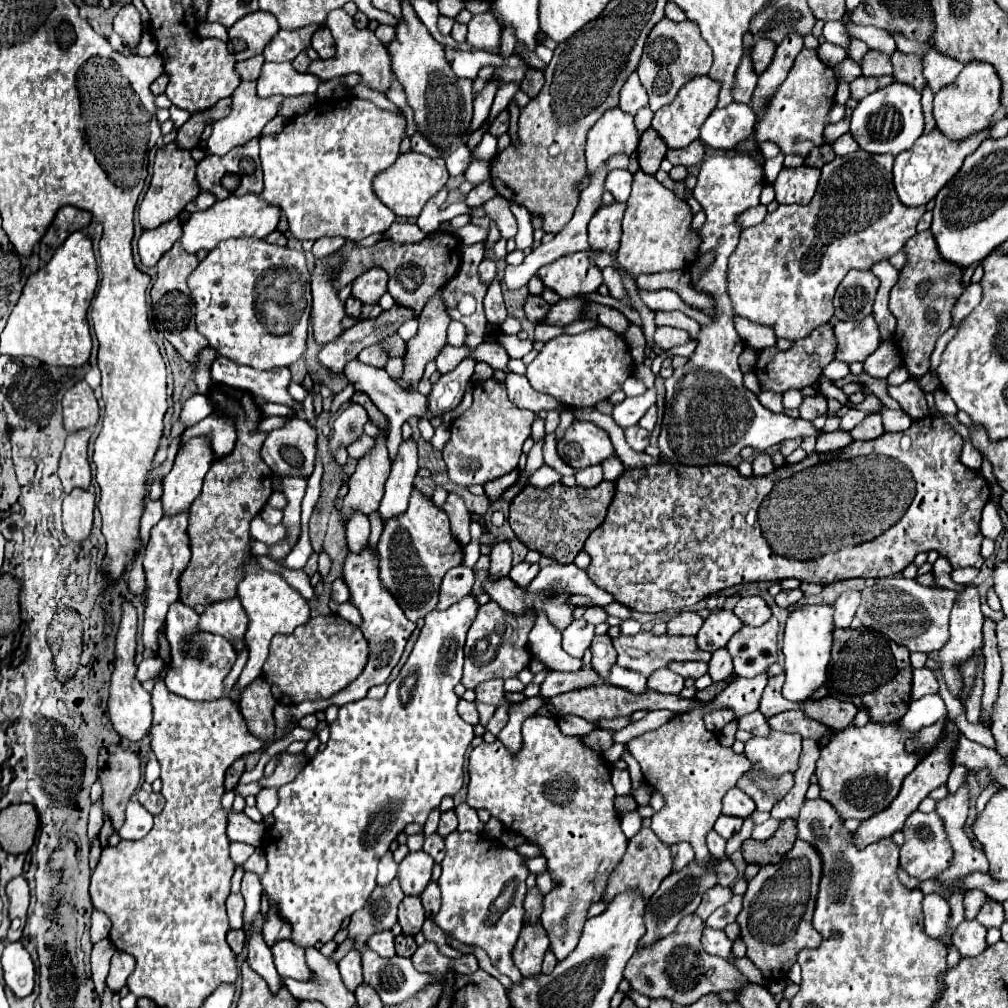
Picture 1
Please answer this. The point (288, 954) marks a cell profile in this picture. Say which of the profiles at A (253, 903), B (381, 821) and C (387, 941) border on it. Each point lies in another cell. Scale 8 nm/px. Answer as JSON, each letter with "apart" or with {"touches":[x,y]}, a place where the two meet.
{"A":"apart","B":{"touches":[296,944]},"C":"apart"}

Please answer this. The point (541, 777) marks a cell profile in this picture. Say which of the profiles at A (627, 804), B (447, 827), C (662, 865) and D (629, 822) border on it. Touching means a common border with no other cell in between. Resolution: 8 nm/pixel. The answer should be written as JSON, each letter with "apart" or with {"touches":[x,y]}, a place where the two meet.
{"A":{"touches":[614,807]},"B":"apart","C":{"touches":[615,869]},"D":{"touches":[622,830]}}

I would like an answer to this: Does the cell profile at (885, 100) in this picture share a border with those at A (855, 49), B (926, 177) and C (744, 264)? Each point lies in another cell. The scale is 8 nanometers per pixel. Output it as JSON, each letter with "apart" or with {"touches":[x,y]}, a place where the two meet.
{"A":"apart","B":{"touches":[911,146]},"C":{"touches":[875,153]}}

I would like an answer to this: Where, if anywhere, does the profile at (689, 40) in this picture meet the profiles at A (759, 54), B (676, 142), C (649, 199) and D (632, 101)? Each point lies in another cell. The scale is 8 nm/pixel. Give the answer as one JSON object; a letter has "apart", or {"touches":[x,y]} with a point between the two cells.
{"A":"apart","B":{"touches":[679,91]},"C":"apart","D":{"touches":[643,88]}}

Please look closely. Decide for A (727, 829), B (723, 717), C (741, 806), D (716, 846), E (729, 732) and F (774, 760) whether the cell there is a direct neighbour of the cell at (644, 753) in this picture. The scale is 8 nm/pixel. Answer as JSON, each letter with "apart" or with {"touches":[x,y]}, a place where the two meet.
{"A":{"touches":[716,820]},"B":{"touches":[705,725]},"C":{"touches":[723,797]},"D":{"touches":[705,841]},"E":{"touches":[720,743]},"F":{"touches":[748,761]}}

